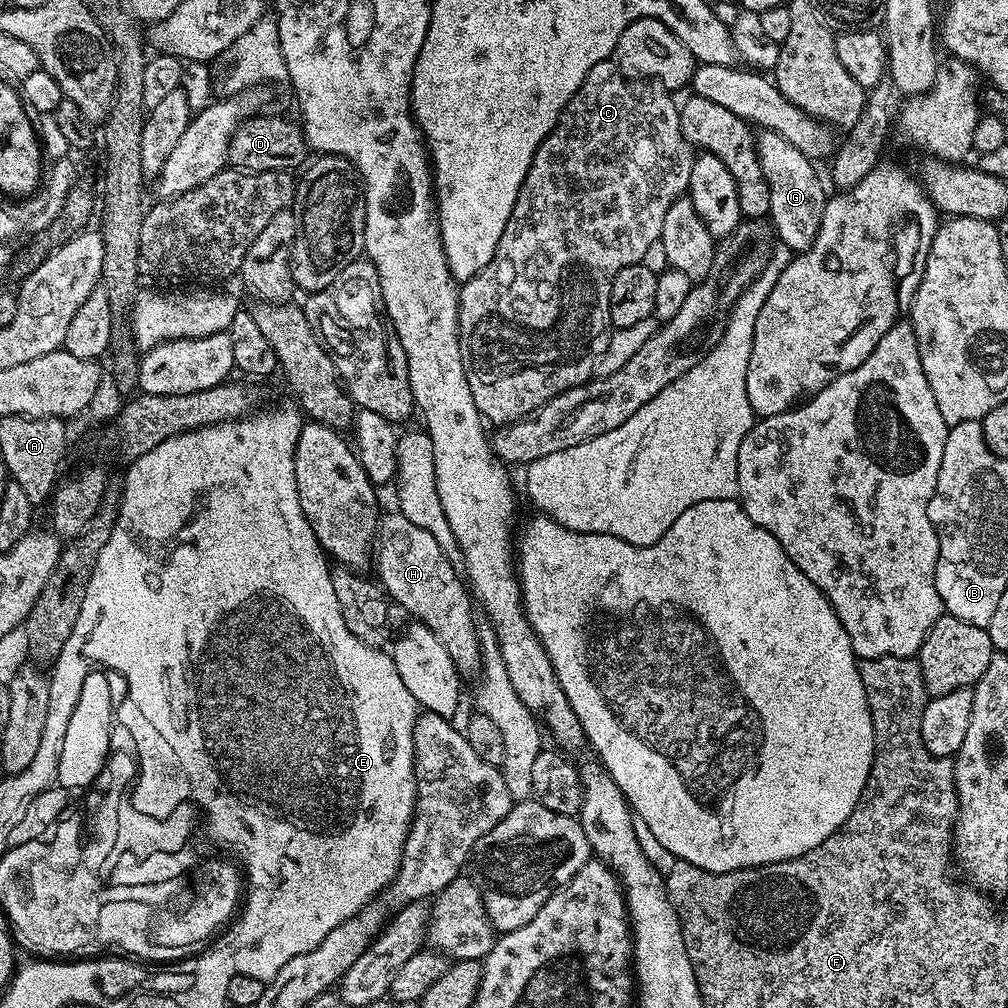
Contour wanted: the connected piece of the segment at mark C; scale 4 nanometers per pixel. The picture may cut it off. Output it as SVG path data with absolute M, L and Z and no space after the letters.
M612 58L598 62L598 66L594 66L594 70L586 74L586 78L582 78L582 86L578 86L574 98L570 98L570 102L561 112L554 130L540 143L534 154L522 190L514 202L510 222L506 222L506 230L502 230L502 238L498 238L494 258L490 258L490 262L478 274L459 285L460 353L466 382L470 382L470 394L474 394L474 406L478 406L481 417L488 422L493 420L496 426L514 424L533 415L536 409L553 400L555 396L582 386L597 375L600 359L606 354L614 331L610 318L610 290L614 286L614 278L618 278L618 274L626 266L641 263L646 250L662 234L662 222L666 222L666 212L688 191L694 149L682 134L677 101L672 101L668 94L639 96L631 87L635 88L628 77L622 75L620 65Z

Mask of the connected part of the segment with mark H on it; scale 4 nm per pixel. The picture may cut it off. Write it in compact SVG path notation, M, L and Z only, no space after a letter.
M392 510L389 516L388 513L381 515L378 547L374 552L374 569L379 583L395 603L397 600L412 615L413 621L425 624L440 639L457 670L468 674L481 667L482 640L476 637L473 597L458 568L456 573L455 566L448 560L451 560L449 553L438 546L434 534L422 530L422 526L414 526L414 522L399 510Z

